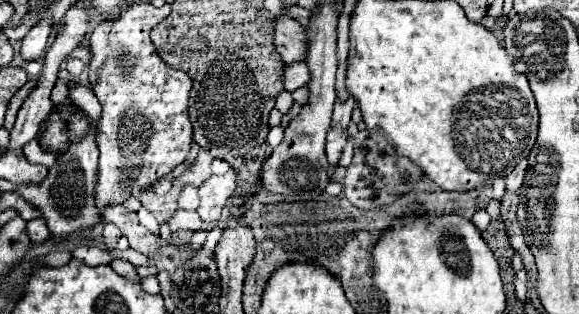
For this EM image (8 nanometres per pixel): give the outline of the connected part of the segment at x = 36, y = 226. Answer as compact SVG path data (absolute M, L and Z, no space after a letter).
M31 219L27 223L27 231L29 231L29 239L33 243L43 243L43 241L51 239L51 233L49 233L49 229L47 229L43 219Z

